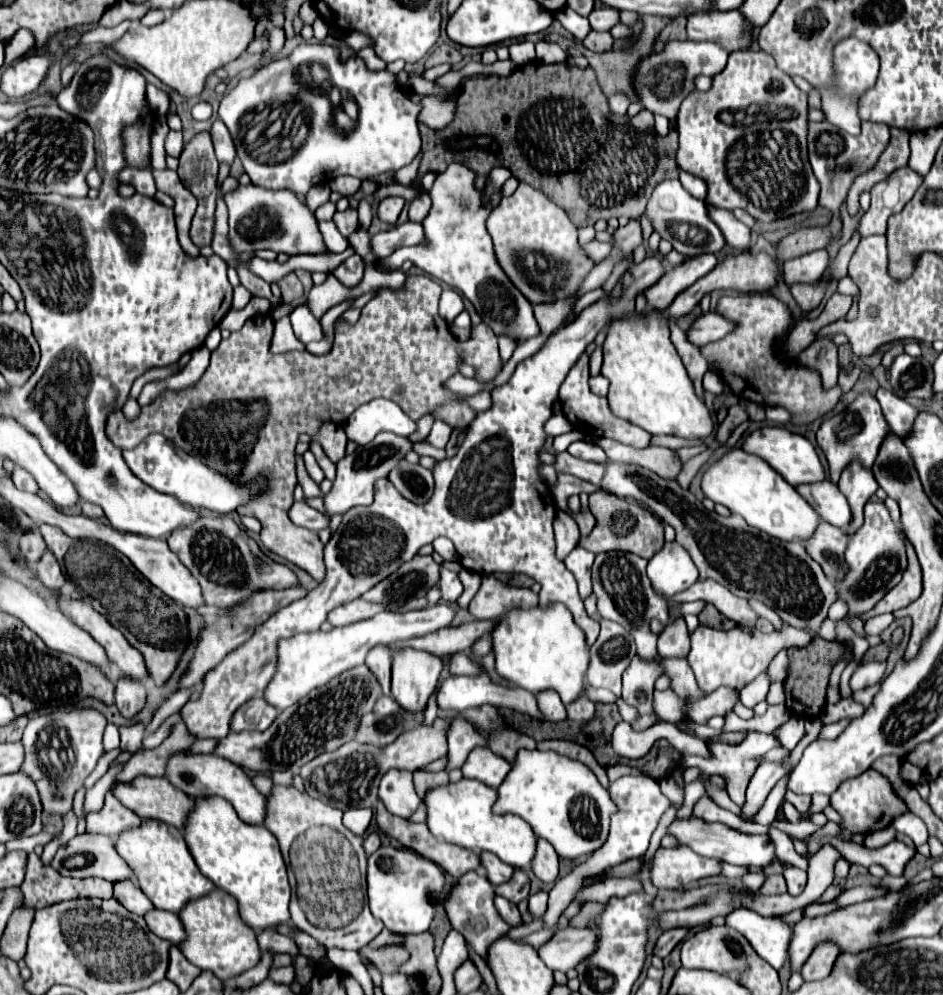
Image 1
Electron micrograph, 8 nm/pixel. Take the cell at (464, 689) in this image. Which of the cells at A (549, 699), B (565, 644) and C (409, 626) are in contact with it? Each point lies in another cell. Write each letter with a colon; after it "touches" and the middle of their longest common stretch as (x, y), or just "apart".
A: touches (538, 707)
B: touches (523, 689)
C: apart

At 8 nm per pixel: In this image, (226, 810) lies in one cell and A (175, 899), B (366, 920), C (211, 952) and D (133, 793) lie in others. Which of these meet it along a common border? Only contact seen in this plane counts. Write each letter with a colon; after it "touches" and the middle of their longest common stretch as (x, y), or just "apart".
A: touches (195, 860)
B: touches (288, 908)
C: touches (237, 908)
D: touches (187, 814)

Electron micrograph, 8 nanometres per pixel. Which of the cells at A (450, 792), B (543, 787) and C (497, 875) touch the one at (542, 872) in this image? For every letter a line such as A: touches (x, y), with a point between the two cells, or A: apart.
A: touches (533, 854)
B: touches (549, 843)
C: apart

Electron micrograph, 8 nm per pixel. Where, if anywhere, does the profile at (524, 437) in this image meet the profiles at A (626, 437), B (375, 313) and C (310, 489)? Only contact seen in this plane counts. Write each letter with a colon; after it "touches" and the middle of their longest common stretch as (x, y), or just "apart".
A: touches (567, 374)
B: touches (324, 564)
C: apart

